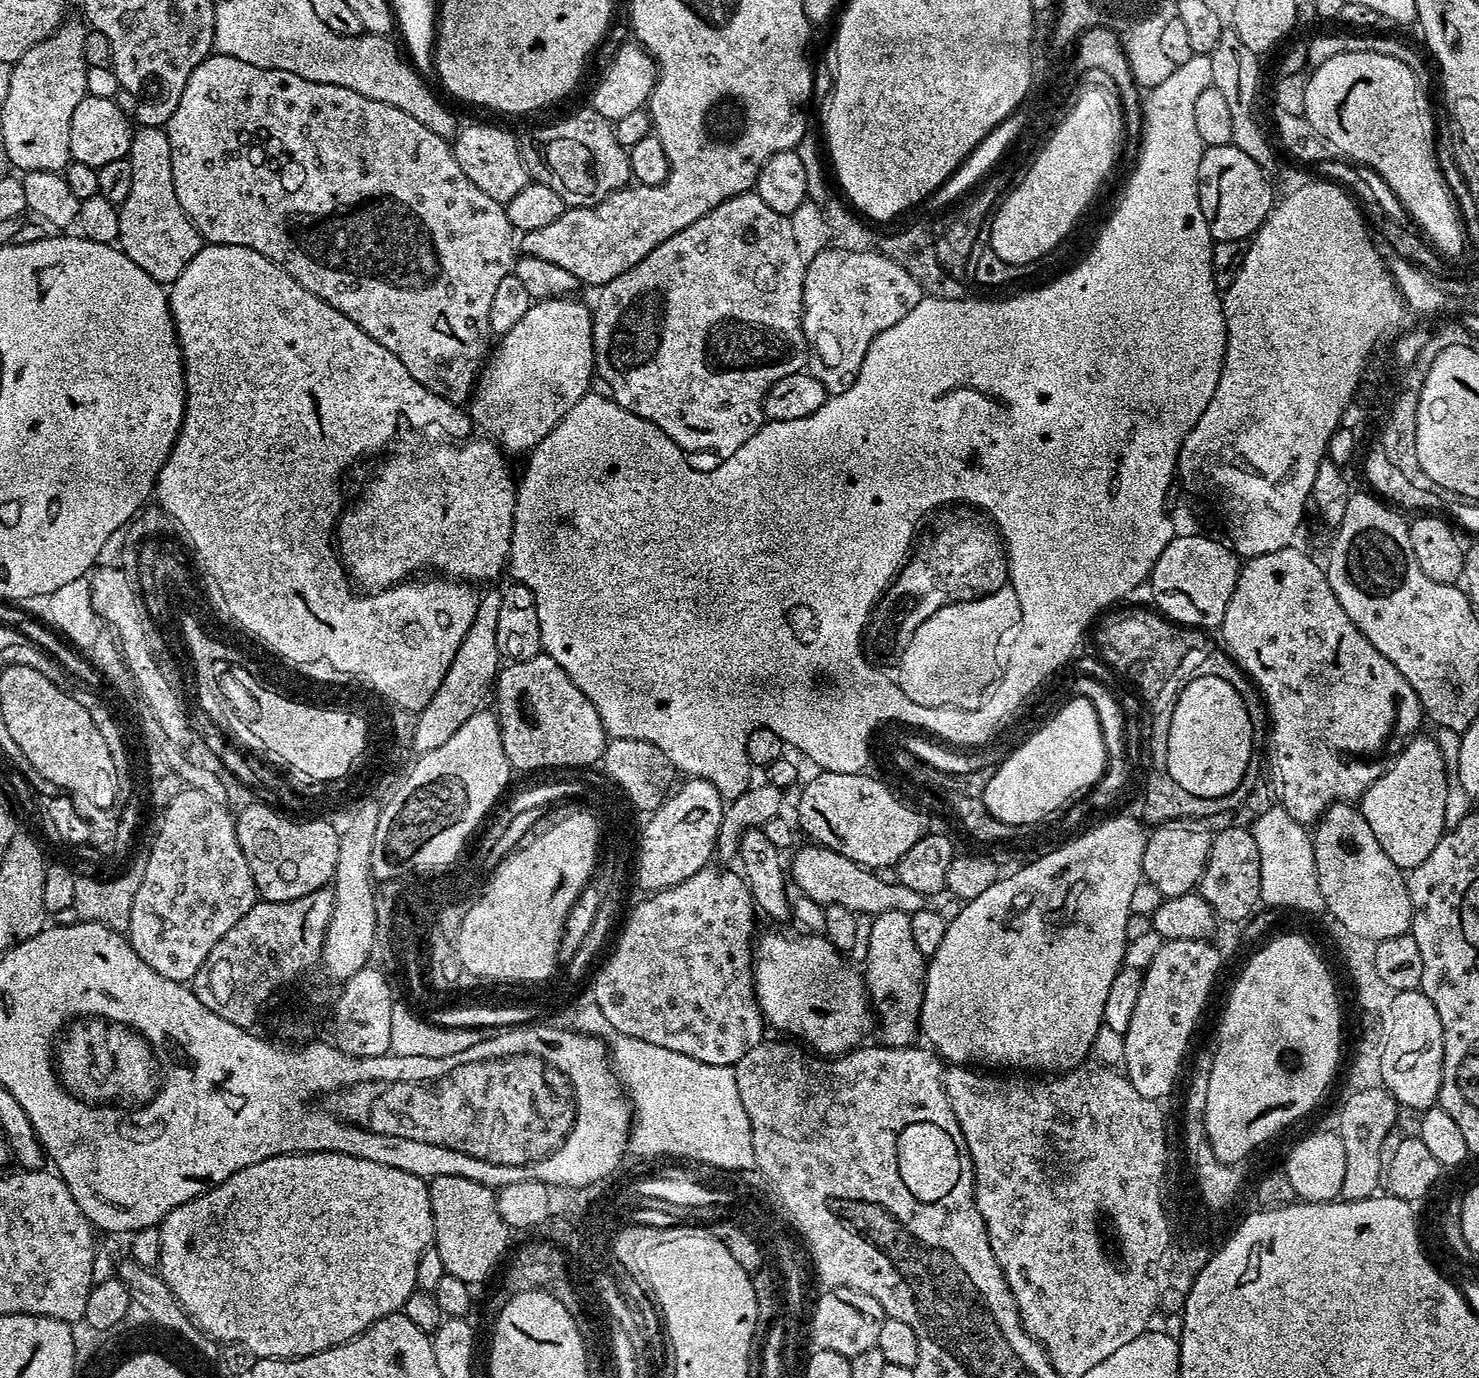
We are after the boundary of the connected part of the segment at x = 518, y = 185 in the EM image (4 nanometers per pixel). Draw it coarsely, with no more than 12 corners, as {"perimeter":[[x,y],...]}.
{"perimeter":[[492,124],[454,137],[462,174],[507,202],[530,183],[521,141]]}

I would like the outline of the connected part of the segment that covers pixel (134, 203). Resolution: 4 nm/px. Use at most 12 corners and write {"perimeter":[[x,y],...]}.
{"perimeter":[[137,127],[118,247],[168,286],[200,231],[174,194],[164,128]]}

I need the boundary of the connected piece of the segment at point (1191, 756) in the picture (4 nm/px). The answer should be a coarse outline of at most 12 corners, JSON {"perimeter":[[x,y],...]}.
{"perimeter":[[1229,682],[1176,697],[1166,772],[1202,798],[1233,791],[1254,756]]}

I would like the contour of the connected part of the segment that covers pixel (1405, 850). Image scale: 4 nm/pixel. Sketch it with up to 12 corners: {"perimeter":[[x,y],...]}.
{"perimeter":[[1418,736],[1358,801],[1378,846],[1422,866],[1446,831],[1450,777]]}

